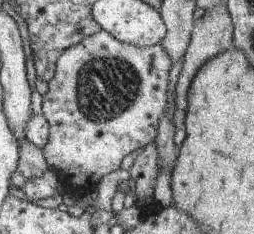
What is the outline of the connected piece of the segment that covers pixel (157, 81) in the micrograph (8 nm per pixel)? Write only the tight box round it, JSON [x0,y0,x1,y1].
[42,29,171,194]

